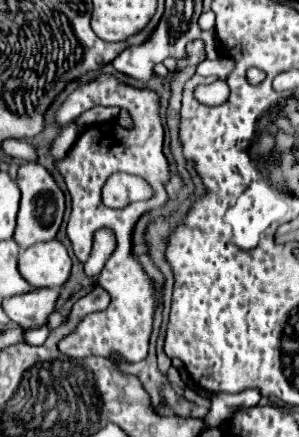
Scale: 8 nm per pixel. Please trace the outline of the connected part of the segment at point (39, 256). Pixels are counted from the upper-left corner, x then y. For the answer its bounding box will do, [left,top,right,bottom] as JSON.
[18,240,72,288]

